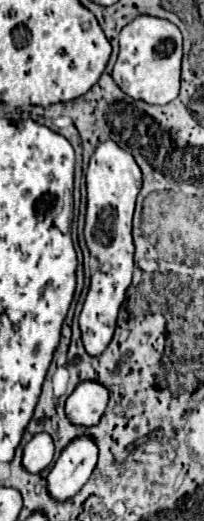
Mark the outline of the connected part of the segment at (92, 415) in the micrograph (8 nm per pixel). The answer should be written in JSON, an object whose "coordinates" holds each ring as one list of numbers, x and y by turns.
{"coordinates":[[80,381,66,401,66,415,76,425,96,425,106,409,108,389,98,381]]}

